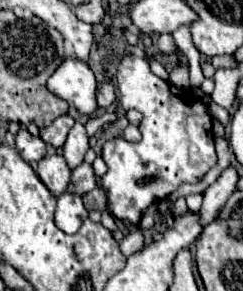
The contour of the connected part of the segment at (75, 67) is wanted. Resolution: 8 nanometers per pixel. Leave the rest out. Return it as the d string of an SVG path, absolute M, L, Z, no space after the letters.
M77 57L63 59L63 63L49 77L47 89L65 99L69 105L77 107L77 111L83 115L93 115L97 111L95 75L89 65Z

